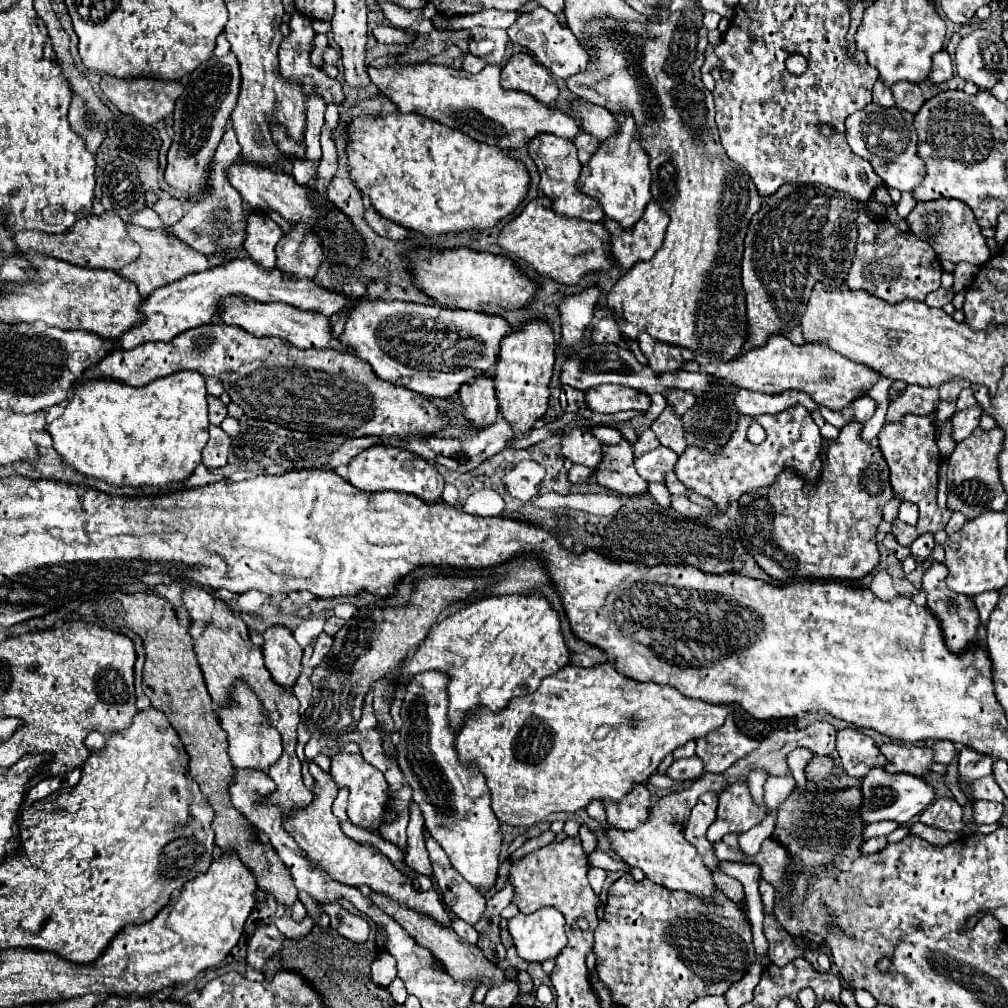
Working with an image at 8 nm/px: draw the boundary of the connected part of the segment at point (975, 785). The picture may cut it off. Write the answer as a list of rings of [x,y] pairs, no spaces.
[[[992,775],[980,777],[980,779],[972,781],[970,783],[970,791],[972,791],[972,801],[986,799],[986,801],[998,801],[998,803],[1002,803],[1006,799],[1004,791],[998,787],[998,783],[994,781]]]

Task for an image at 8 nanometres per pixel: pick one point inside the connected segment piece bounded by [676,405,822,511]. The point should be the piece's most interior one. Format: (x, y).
(792, 438)

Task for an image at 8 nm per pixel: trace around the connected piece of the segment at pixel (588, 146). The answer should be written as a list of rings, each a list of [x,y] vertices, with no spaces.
[[[580,131],[576,135],[576,139],[574,139],[574,145],[578,147],[578,159],[580,159],[580,163],[584,165],[588,161],[588,157],[592,157],[592,153],[596,153],[600,141],[596,137],[592,137],[590,133]]]

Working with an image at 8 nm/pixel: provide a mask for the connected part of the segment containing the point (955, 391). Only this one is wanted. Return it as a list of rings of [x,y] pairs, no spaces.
[[[954,379],[952,383],[946,381],[946,385],[942,385],[942,389],[940,389],[940,399],[958,399],[964,385],[968,385],[968,381],[964,381],[964,379]]]

